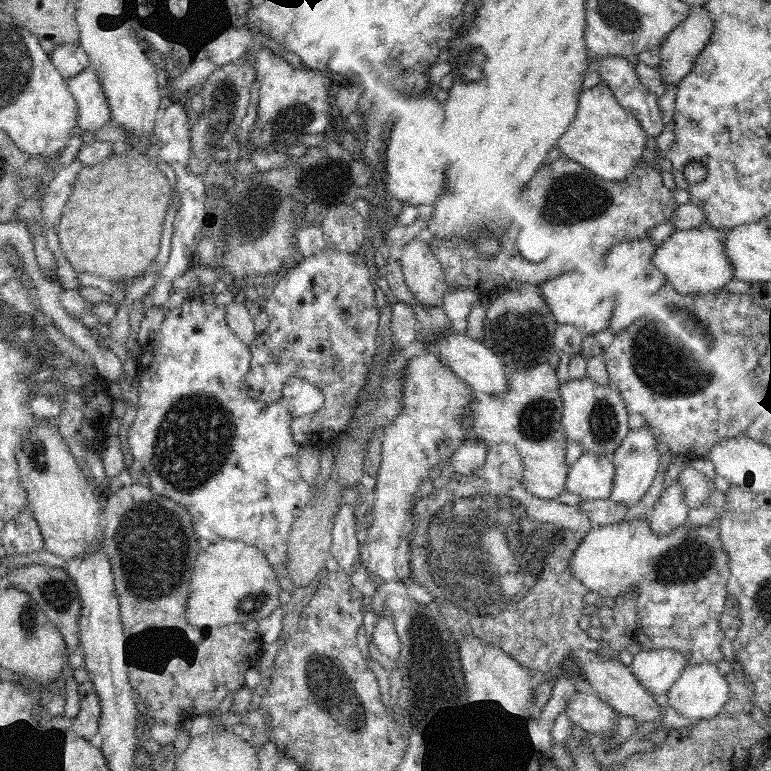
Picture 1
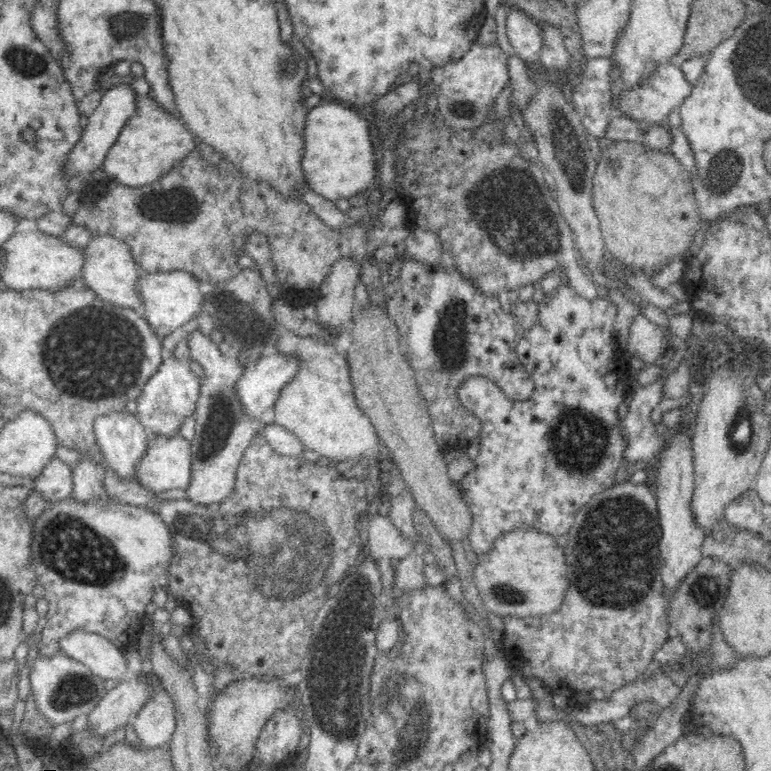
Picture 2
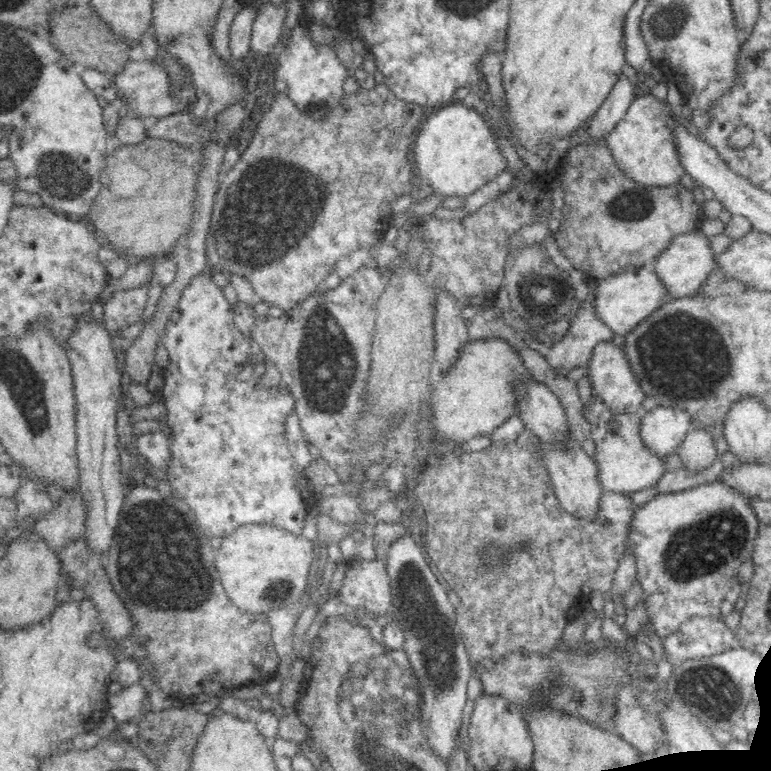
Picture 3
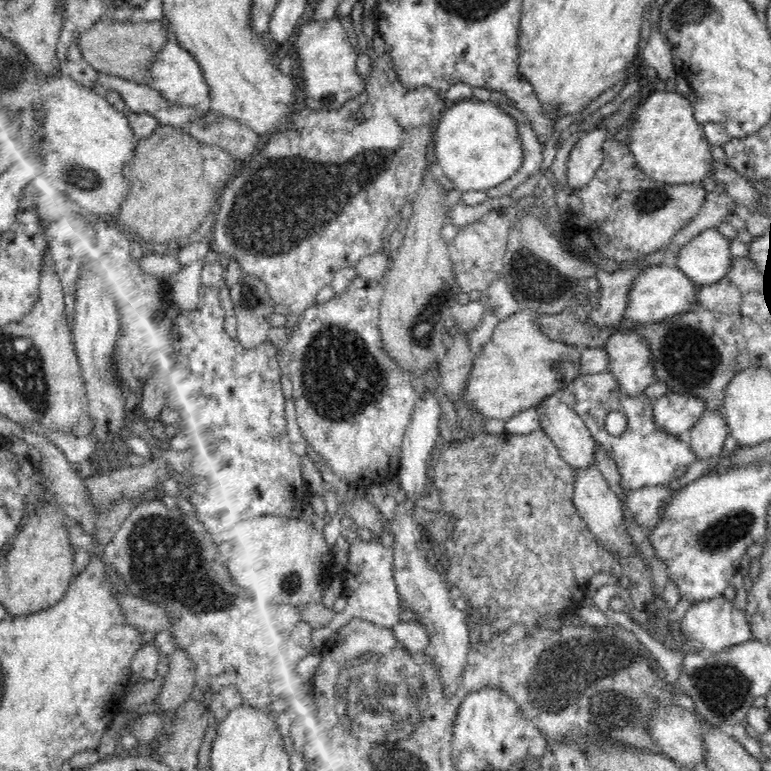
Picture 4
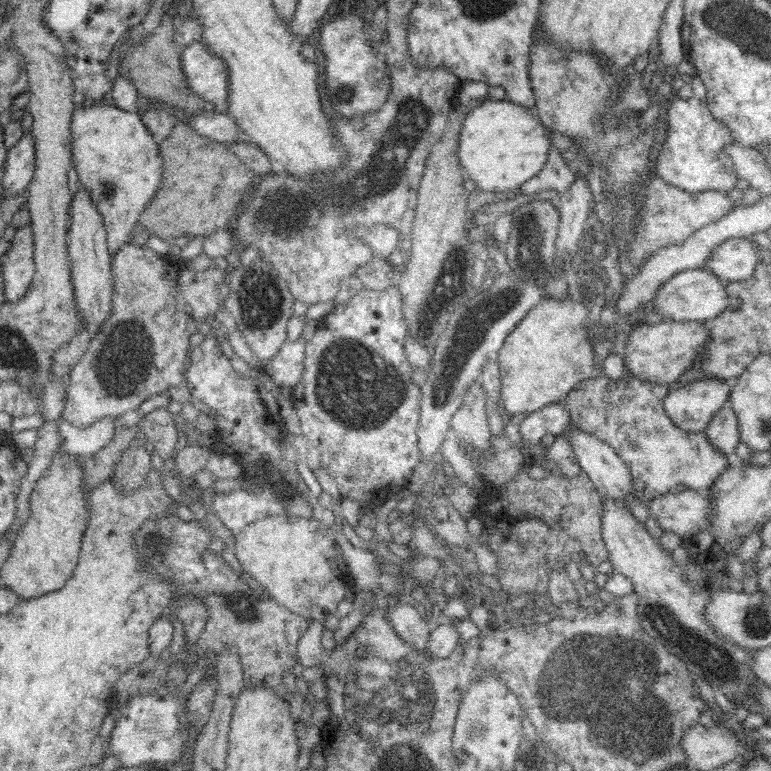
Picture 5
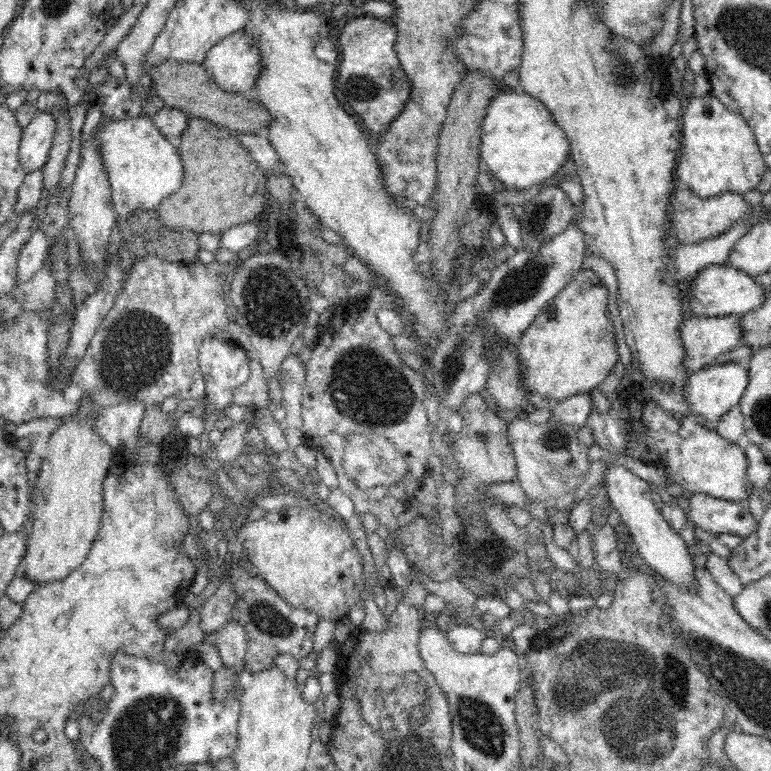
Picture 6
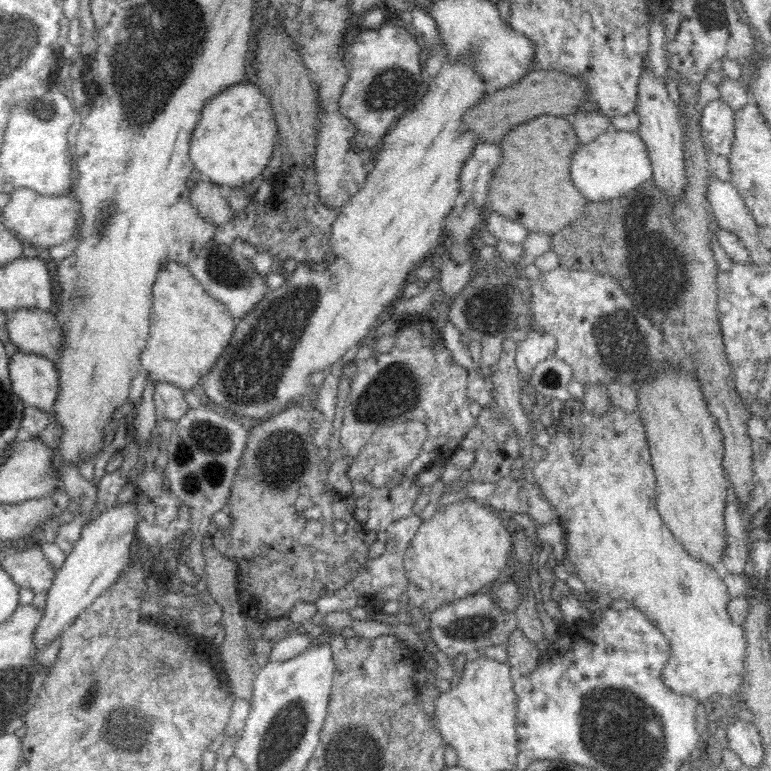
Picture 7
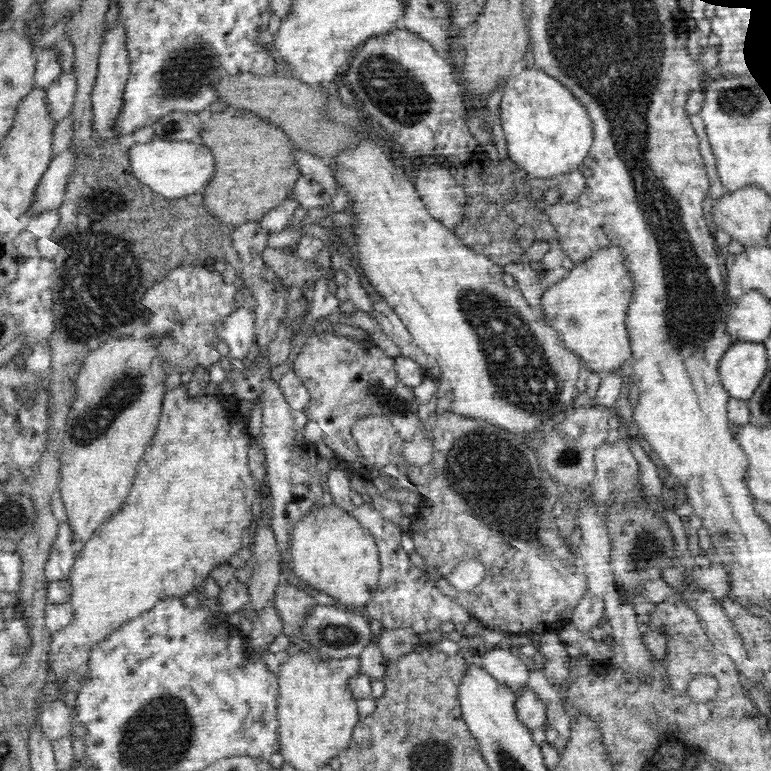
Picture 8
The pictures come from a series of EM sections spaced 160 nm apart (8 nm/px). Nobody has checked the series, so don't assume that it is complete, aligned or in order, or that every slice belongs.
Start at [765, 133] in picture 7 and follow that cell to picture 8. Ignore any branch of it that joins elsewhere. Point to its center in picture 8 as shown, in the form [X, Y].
[4, 192]

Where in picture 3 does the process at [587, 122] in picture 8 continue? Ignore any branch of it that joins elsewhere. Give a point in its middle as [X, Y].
[455, 151]

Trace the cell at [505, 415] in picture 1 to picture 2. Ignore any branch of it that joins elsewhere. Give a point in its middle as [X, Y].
[222, 430]

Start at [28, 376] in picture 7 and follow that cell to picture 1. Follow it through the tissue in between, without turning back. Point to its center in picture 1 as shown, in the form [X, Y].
[636, 462]

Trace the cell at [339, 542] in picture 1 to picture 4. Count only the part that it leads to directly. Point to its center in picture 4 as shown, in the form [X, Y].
[370, 589]

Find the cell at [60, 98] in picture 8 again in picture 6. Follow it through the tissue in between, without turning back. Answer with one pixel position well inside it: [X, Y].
[37, 140]

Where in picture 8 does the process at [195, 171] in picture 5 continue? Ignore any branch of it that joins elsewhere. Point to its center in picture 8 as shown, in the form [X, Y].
[255, 169]

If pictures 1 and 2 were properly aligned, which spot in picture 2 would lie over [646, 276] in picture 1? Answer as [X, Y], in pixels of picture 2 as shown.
[119, 279]

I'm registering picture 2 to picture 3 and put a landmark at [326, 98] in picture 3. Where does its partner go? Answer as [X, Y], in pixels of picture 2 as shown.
[444, 98]

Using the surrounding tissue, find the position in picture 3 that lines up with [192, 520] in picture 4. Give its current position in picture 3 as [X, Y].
[190, 516]

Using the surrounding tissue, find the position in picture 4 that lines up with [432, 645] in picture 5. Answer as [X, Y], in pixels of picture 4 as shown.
[430, 641]

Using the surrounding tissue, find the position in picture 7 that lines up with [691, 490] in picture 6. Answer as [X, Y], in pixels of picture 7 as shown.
[79, 490]

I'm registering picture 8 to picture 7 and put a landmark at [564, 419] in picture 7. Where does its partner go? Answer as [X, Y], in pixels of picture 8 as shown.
[214, 424]

